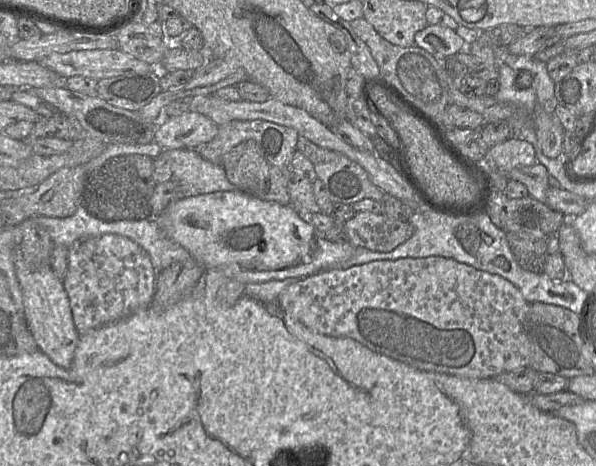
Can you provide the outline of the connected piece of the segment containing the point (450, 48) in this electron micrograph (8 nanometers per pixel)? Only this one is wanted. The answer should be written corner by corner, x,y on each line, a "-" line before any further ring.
427,25
414,36
415,45
426,50
437,60
458,53
465,41
455,30
444,25

